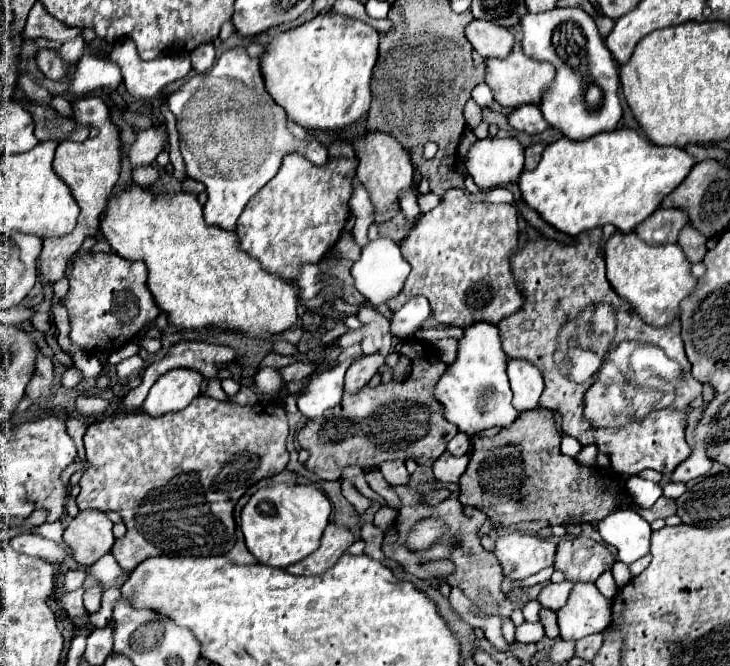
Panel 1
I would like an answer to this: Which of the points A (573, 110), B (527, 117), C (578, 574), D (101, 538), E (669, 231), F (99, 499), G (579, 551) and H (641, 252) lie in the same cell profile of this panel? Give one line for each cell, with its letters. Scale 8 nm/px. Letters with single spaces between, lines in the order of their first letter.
A
B
C G
D
E
F
H

